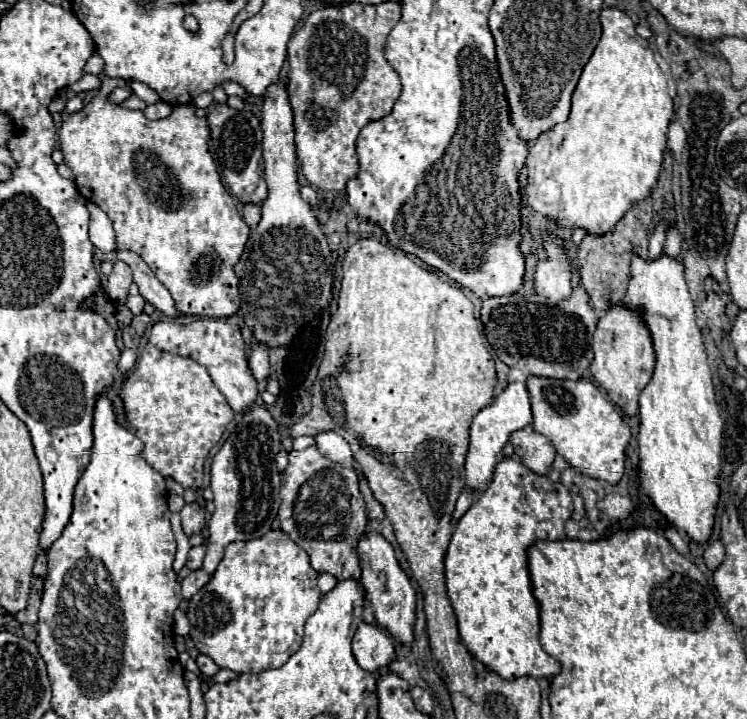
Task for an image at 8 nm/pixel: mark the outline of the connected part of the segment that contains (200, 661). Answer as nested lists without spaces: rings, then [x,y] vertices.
[[[200,654],[198,658],[196,658],[196,664],[198,664],[198,668],[200,668],[200,672],[204,674],[204,676],[214,676],[220,668],[214,664],[214,660],[210,658],[210,656],[206,656],[206,654]]]

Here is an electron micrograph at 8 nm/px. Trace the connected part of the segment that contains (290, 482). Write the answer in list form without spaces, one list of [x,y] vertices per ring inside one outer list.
[[[310,446],[306,450],[292,450],[288,454],[288,468],[284,472],[284,484],[280,490],[280,510],[278,510],[278,520],[282,530],[300,546],[310,554],[310,562],[312,568],[316,572],[328,572],[334,574],[338,580],[346,580],[346,578],[354,578],[360,580],[360,564],[358,564],[358,554],[356,554],[356,546],[360,542],[360,538],[366,532],[366,504],[364,498],[358,490],[358,476],[354,470],[348,470],[340,464],[330,462],[328,458],[324,458],[316,446]]]

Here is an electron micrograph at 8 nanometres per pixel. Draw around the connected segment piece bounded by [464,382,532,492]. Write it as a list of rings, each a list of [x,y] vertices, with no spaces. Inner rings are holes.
[[[512,382],[508,388],[494,398],[494,402],[486,408],[482,408],[470,426],[470,448],[466,452],[466,486],[474,492],[484,492],[492,480],[494,466],[498,462],[498,454],[502,452],[504,444],[508,442],[508,436],[514,430],[520,430],[524,426],[532,424],[532,412],[530,412],[530,396],[522,382]]]

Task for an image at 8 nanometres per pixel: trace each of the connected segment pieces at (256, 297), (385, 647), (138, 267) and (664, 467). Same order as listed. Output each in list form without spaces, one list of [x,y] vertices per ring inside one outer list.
[[[272,84],[268,88],[264,106],[262,106],[262,154],[264,154],[264,180],[268,184],[268,196],[262,202],[262,220],[252,230],[246,250],[238,260],[236,276],[240,280],[240,312],[244,324],[252,330],[254,338],[266,346],[286,346],[292,342],[294,334],[304,326],[316,320],[332,298],[332,252],[328,248],[326,236],[320,228],[320,222],[312,214],[308,202],[300,198],[298,174],[296,174],[296,150],[294,150],[294,116],[288,106],[286,86]]]
[[[366,622],[358,626],[352,638],[352,652],[356,662],[368,672],[376,672],[396,658],[390,636],[382,628]]]
[[[118,248],[116,256],[118,256],[118,260],[122,260],[130,266],[130,270],[134,274],[134,282],[136,282],[140,294],[144,296],[144,300],[148,300],[154,308],[164,312],[168,318],[178,318],[180,316],[180,312],[174,308],[170,292],[158,282],[154,272],[148,268],[148,264],[136,252]]]
[[[662,256],[658,260],[632,258],[632,280],[622,300],[628,308],[644,308],[644,318],[652,334],[656,350],[656,368],[652,380],[640,394],[640,482],[642,490],[650,496],[654,506],[666,516],[670,524],[684,530],[694,544],[704,544],[712,536],[716,506],[720,498],[718,476],[722,472],[722,420],[714,396],[714,384],[710,366],[706,360],[706,348],[702,342],[702,332],[696,324],[694,302],[688,294],[684,280],[684,264]]]

